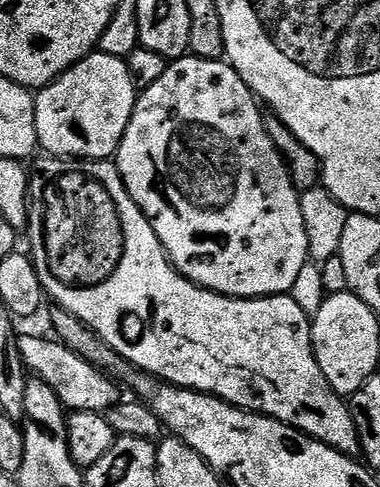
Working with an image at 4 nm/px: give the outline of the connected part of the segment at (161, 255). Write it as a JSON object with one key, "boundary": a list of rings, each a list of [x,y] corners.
{"boundary":[[[54,156],[46,159],[43,171],[31,178],[31,196],[29,199],[29,235],[31,234],[31,247],[29,253],[35,267],[37,276],[41,276],[44,295],[55,301],[54,305],[61,310],[68,310],[77,320],[81,320],[96,334],[102,342],[114,350],[122,361],[130,364],[136,371],[150,374],[156,379],[172,386],[182,386],[185,390],[197,390],[201,394],[209,394],[227,402],[238,410],[250,410],[253,414],[262,414],[264,418],[275,418],[292,426],[319,442],[324,442],[329,448],[340,450],[348,456],[360,453],[359,433],[357,424],[351,415],[350,405],[345,401],[344,395],[338,394],[325,380],[325,372],[321,372],[321,364],[317,364],[317,356],[311,339],[311,318],[293,300],[290,294],[271,294],[267,298],[230,298],[204,286],[191,282],[184,274],[179,273],[177,267],[171,263],[157,232],[153,232],[151,222],[141,212],[141,208],[131,199],[119,174],[119,167],[111,160],[84,160],[82,158],[57,158]]]}

